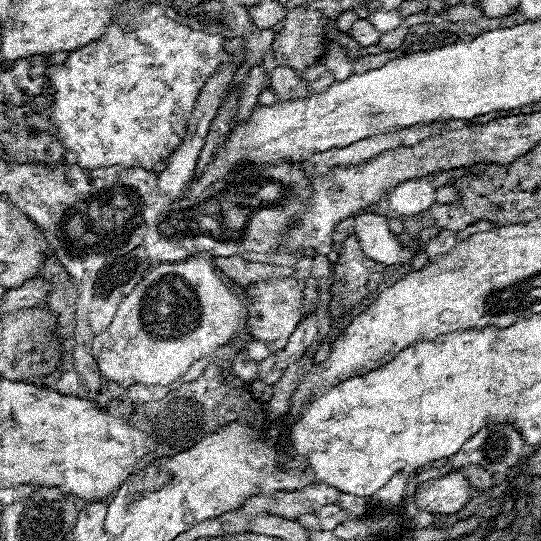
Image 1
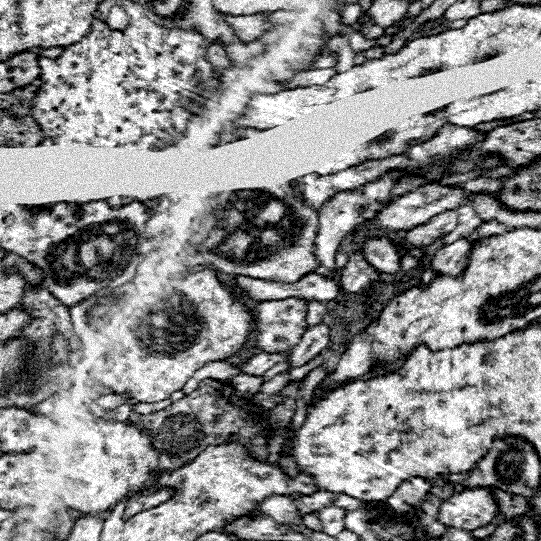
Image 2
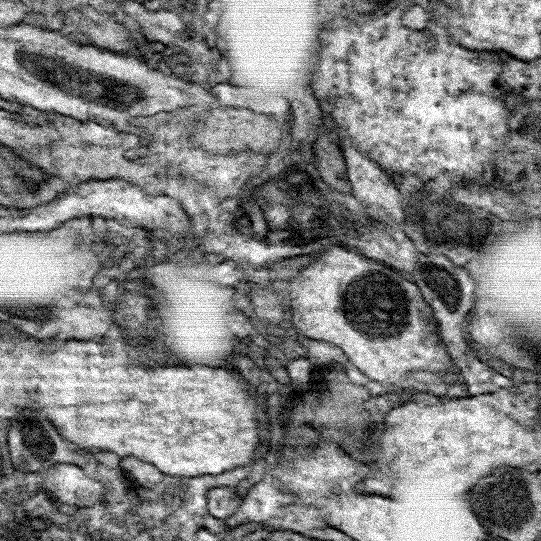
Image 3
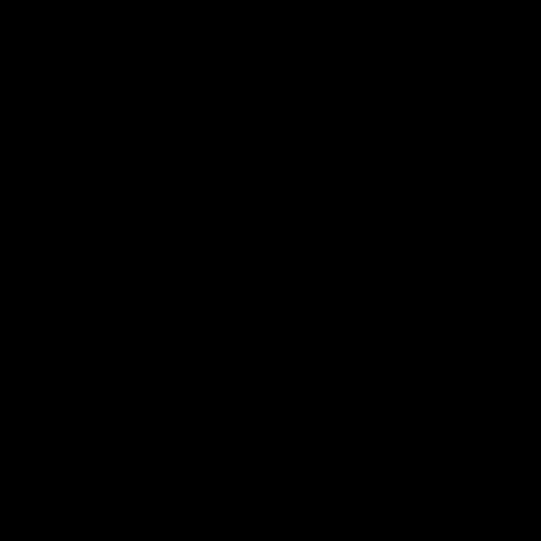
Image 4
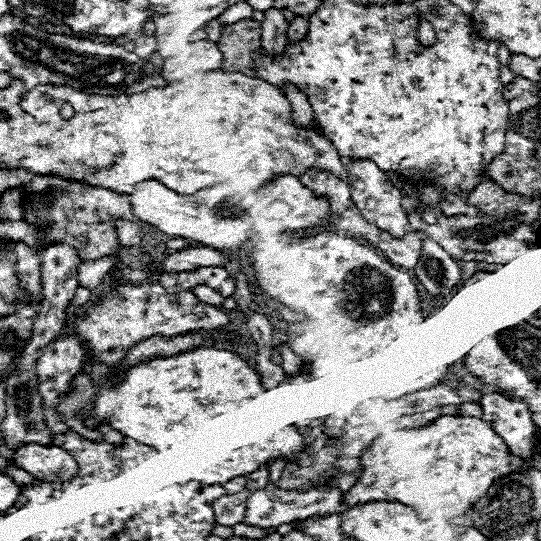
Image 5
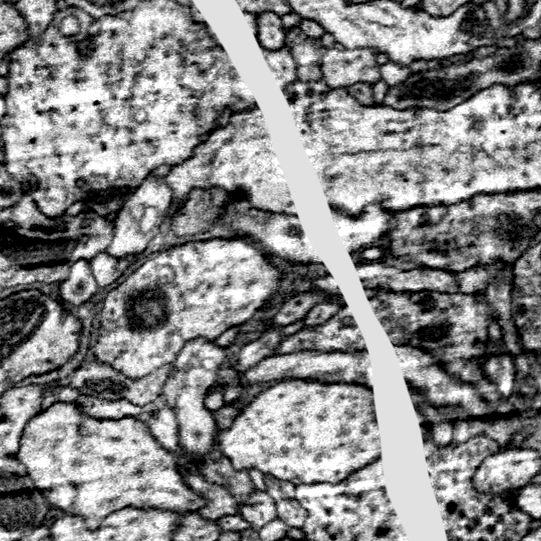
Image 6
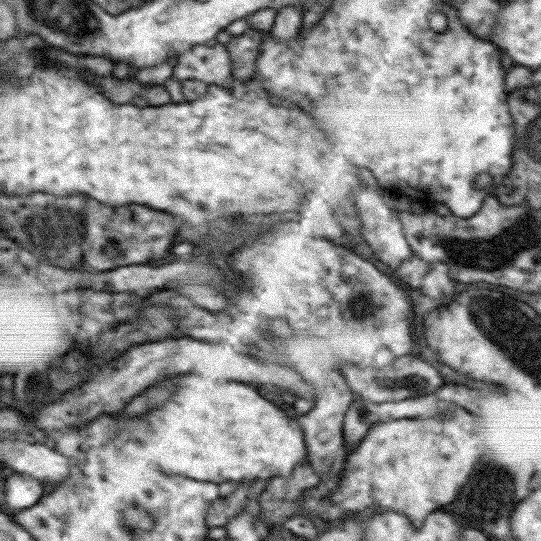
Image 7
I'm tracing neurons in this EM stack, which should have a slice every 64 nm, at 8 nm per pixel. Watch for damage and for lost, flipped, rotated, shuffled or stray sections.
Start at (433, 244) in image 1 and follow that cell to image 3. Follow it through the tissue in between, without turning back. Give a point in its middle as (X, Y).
(80, 265)

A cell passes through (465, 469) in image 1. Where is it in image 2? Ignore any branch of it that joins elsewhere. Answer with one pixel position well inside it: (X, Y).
(512, 507)

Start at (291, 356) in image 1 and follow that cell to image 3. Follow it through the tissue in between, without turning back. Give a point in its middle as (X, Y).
(235, 323)

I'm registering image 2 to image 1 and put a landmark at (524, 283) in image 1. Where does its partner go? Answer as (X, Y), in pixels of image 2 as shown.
(522, 287)

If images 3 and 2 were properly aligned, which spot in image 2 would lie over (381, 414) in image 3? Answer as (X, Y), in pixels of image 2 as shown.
(161, 425)

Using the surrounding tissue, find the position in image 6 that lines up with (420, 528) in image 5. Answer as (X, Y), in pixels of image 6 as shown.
(99, 536)

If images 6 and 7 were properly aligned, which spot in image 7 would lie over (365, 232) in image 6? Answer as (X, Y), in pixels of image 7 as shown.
(193, 230)

